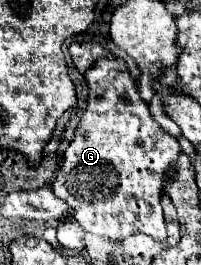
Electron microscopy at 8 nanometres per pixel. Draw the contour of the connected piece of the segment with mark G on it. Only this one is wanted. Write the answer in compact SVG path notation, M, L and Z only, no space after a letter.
M102 58L98 60L98 64L94 64L94 68L86 70L84 78L88 82L88 106L74 132L72 144L64 152L62 168L56 174L52 190L58 198L66 200L72 206L74 218L90 234L120 240L130 234L144 232L156 242L160 242L162 246L166 246L166 226L164 226L160 196L162 196L164 174L170 162L176 160L180 154L178 140L166 134L154 122L148 104L138 96L136 82L130 76L130 70L126 68L124 60Z

